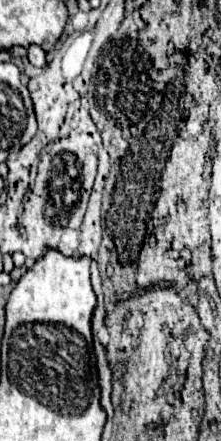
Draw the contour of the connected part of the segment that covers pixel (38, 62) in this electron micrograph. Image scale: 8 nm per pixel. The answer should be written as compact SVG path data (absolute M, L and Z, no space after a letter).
M29 45L27 47L27 57L29 57L31 65L35 65L35 67L43 67L45 65L45 51L39 45Z

